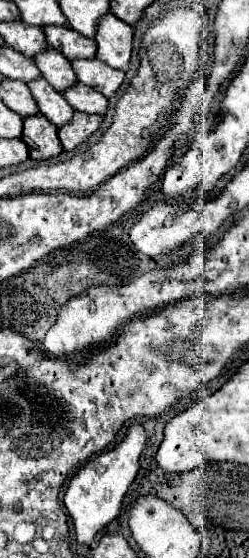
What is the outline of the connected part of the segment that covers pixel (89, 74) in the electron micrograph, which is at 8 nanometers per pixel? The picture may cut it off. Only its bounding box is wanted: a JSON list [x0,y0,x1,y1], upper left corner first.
[71,58,125,98]

